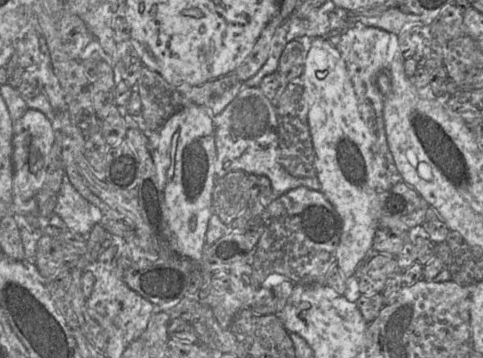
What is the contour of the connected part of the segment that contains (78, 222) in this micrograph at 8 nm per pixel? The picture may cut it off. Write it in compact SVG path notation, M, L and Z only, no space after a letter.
M64 175L53 214L58 215L67 228L80 235L87 235L97 224L97 207L90 205Z

